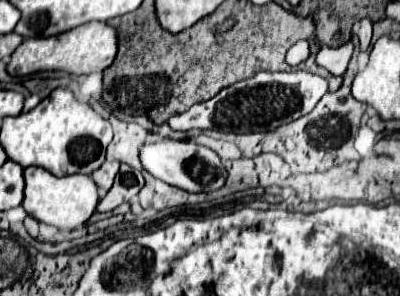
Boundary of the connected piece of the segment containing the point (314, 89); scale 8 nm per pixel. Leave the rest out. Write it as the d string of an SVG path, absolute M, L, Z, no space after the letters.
M305 70L293 72L257 72L253 78L227 86L207 102L195 104L189 110L167 120L171 130L221 130L221 132L267 132L281 124L293 122L315 108L327 94L327 80Z

